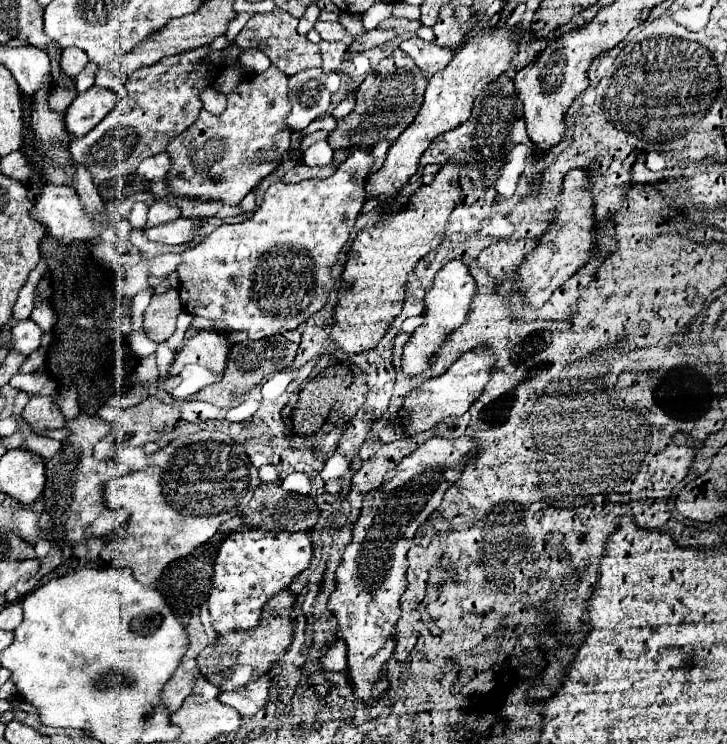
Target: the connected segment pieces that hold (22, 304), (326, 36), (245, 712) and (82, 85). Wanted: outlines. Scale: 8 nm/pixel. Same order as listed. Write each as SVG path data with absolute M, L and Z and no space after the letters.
M41 257L36 269L30 273L27 283L21 289L13 308L14 325L30 317L34 308L33 301L36 286L47 268L46 260Z
M317 22L315 30L321 34L323 40L343 40L343 42L351 40L347 30L339 22Z
M265 674L253 684L247 684L239 690L223 692L219 696L219 700L227 706L233 706L241 716L253 716L271 700L269 698L271 686L273 686L273 680L271 680L269 674Z
M87 64L85 66L85 72L81 72L75 82L77 82L77 92L85 92L93 86L93 80L95 80L95 66L93 64Z

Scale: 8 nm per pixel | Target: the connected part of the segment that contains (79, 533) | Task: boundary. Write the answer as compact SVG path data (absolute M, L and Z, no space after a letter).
M79 414L75 420L67 420L67 426L71 430L69 438L63 442L61 452L57 452L51 460L47 460L47 486L45 486L45 510L43 516L39 520L39 526L43 528L43 532L47 534L47 538L59 544L77 544L87 540L89 536L107 536L113 530L119 530L127 520L129 514L127 510L111 510L107 508L105 500L103 500L103 486L105 482L109 482L111 478L117 476L125 476L131 472L129 466L119 464L115 460L107 460L107 462L97 462L93 458L93 446L109 432L109 424L105 424L103 420L99 420L97 416L89 416L89 414Z

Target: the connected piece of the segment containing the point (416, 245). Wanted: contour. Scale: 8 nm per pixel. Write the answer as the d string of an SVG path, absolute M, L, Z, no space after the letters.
M449 160L433 184L423 184L409 198L409 204L403 212L395 216L383 214L381 222L359 232L351 250L347 252L347 264L343 270L345 282L349 282L353 288L339 292L339 304L333 316L335 324L331 328L331 338L347 354L371 350L381 342L393 318L403 310L407 276L427 252L435 250L443 242L447 218L459 196L459 164L457 160Z

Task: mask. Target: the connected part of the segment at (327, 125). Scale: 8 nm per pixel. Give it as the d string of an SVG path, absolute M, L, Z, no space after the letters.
M326 116L325 118L311 122L311 124L309 124L305 130L302 130L301 133L303 136L307 136L317 130L326 130L328 133L331 133L335 128L336 119L333 116Z

